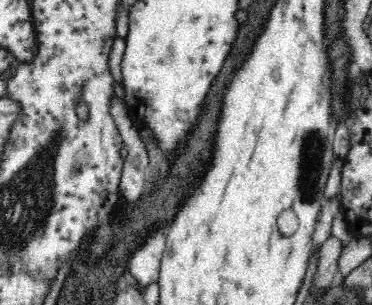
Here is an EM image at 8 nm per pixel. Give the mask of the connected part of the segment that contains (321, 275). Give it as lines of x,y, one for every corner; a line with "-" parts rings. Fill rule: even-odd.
330,235
319,248
317,272
312,281
313,288
328,288
338,275
338,258
344,250
344,243

